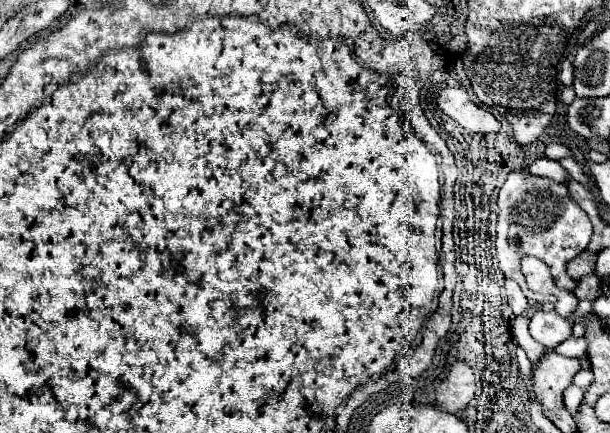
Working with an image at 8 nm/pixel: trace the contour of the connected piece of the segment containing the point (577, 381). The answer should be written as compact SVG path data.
M580 370L573 378L573 384L581 388L582 390L586 390L594 380L593 372L588 370Z

